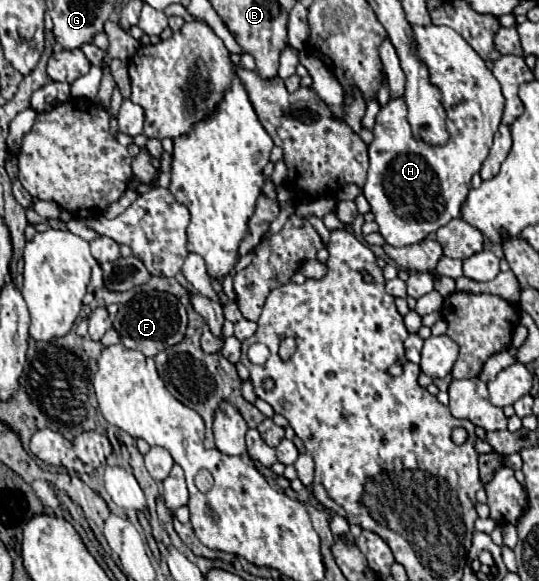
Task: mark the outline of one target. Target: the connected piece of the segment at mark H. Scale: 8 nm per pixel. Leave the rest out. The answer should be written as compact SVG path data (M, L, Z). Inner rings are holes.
M413 25L413 35L419 57L429 67L431 83L441 89L441 103L447 111L447 131L451 137L445 147L431 147L415 139L407 123L403 97L391 99L379 109L373 127L375 139L369 145L369 171L363 195L375 213L379 233L393 247L423 241L429 233L435 233L453 217L459 217L459 207L463 207L471 189L471 177L481 169L491 149L505 105L499 81L457 31L445 25Z

